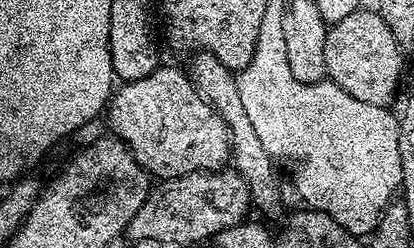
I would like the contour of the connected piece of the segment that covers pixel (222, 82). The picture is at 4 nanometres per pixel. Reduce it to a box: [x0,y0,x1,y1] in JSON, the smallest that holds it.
[190,53,279,211]

